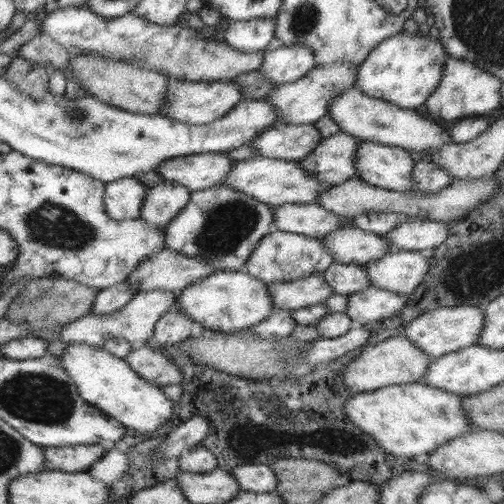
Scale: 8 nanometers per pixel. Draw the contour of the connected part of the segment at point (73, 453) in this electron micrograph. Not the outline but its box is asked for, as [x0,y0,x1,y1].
[44,444,106,472]

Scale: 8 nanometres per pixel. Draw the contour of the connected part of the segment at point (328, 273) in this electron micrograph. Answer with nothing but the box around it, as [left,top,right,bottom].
[320,263,371,295]

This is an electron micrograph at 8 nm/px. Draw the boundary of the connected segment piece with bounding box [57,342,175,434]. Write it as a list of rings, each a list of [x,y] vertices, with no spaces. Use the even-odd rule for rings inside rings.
[[[66,342],[66,350],[57,354],[62,361],[60,365],[78,387],[80,397],[120,421],[127,429],[133,428],[140,434],[149,434],[172,418],[175,402],[160,389],[160,384],[140,377],[123,358],[110,354],[102,347],[96,348],[78,342]]]

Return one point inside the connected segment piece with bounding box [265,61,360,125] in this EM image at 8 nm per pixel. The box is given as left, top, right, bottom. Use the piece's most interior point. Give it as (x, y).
(304, 101)

